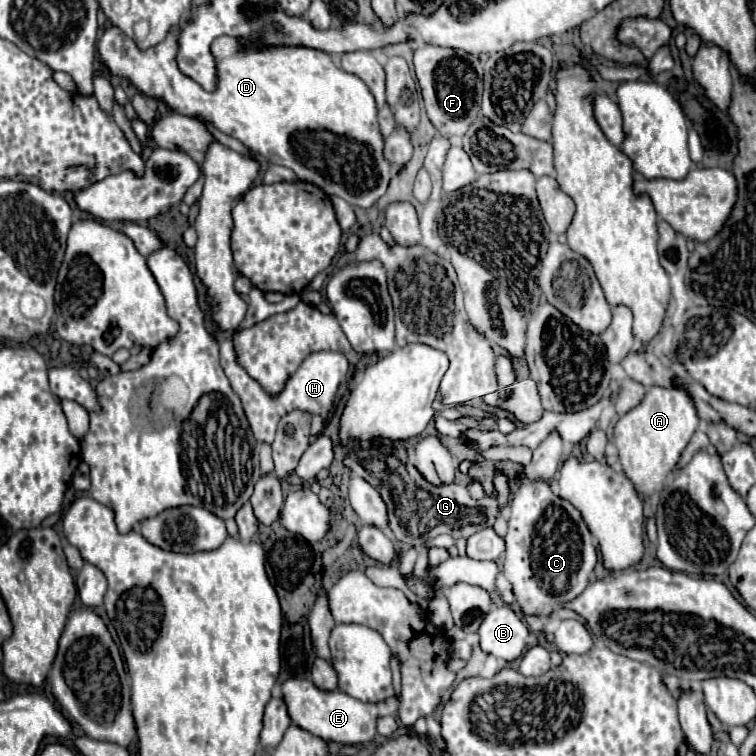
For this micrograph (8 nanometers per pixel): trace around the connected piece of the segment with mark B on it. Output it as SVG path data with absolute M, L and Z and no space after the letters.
M494 607L478 629L480 649L504 661L516 661L528 647L530 631L524 621L508 607Z

